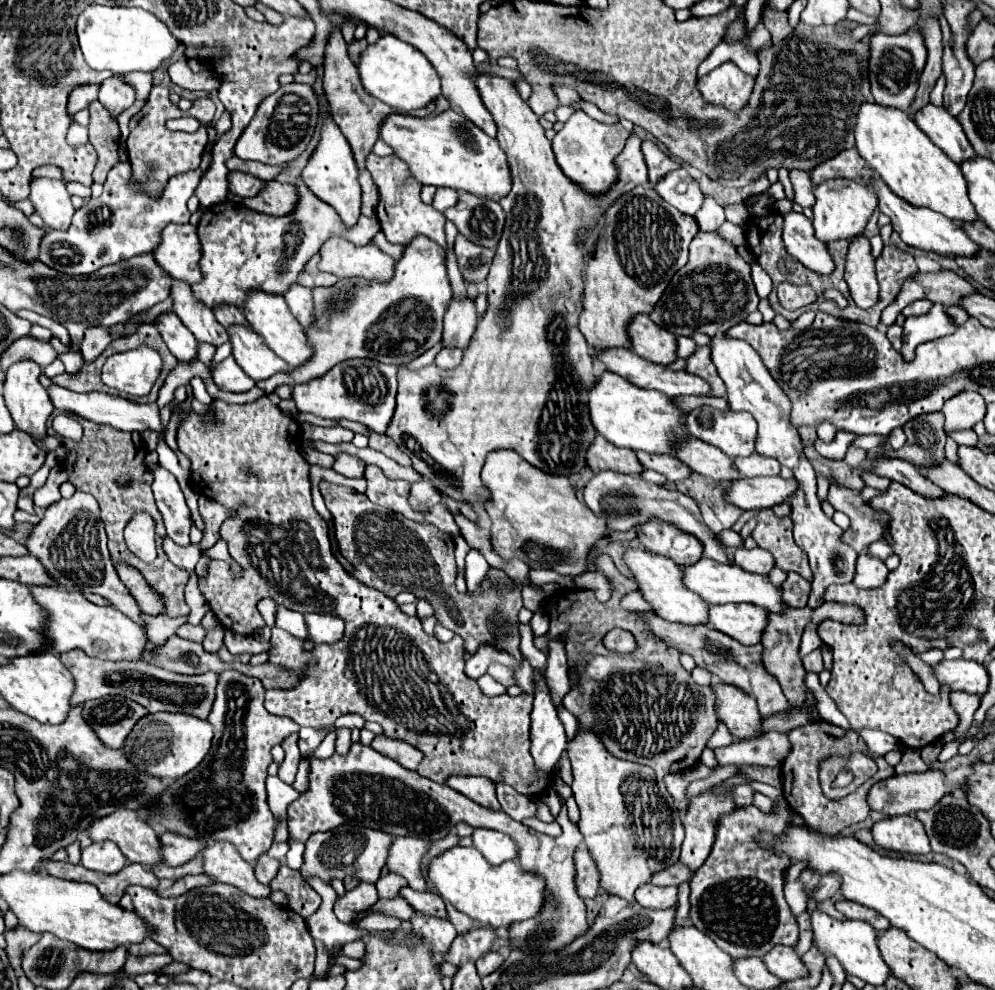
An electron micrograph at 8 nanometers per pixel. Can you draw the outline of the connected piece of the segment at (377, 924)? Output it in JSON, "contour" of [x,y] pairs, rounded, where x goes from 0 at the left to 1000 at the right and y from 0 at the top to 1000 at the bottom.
{"contour":[[[372,923],[370,927],[360,931],[360,937],[370,939],[370,941],[380,941],[380,939],[398,939],[402,937],[404,931],[400,927],[394,925],[386,925],[386,923]]]}

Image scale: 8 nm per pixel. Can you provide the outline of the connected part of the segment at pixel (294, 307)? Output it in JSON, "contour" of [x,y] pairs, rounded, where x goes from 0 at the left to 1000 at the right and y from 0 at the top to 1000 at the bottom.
{"contour":[[[295,287],[287,297],[287,307],[291,309],[293,317],[297,319],[297,323],[306,329],[306,331],[312,331],[312,327],[318,323],[316,321],[316,305],[314,305],[314,293],[302,289],[302,287]]]}

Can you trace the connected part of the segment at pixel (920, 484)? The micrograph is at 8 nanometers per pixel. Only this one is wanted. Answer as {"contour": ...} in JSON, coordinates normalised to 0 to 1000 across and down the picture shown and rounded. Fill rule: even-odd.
{"contour":[[[878,463],[878,477],[882,481],[890,481],[896,483],[909,491],[913,491],[915,495],[919,495],[921,499],[927,501],[953,501],[951,495],[947,495],[945,491],[941,491],[937,485],[933,485],[919,469],[911,467],[911,465],[892,465],[892,463]]]}

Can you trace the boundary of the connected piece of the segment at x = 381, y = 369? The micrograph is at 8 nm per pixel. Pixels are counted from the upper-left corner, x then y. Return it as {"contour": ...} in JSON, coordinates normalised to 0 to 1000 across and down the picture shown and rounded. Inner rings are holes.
{"contour":[[[346,364],[338,368],[330,378],[306,388],[297,388],[293,402],[299,410],[299,416],[312,416],[332,424],[356,424],[374,436],[386,438],[398,412],[398,376],[400,370],[382,368],[378,364]]]}

